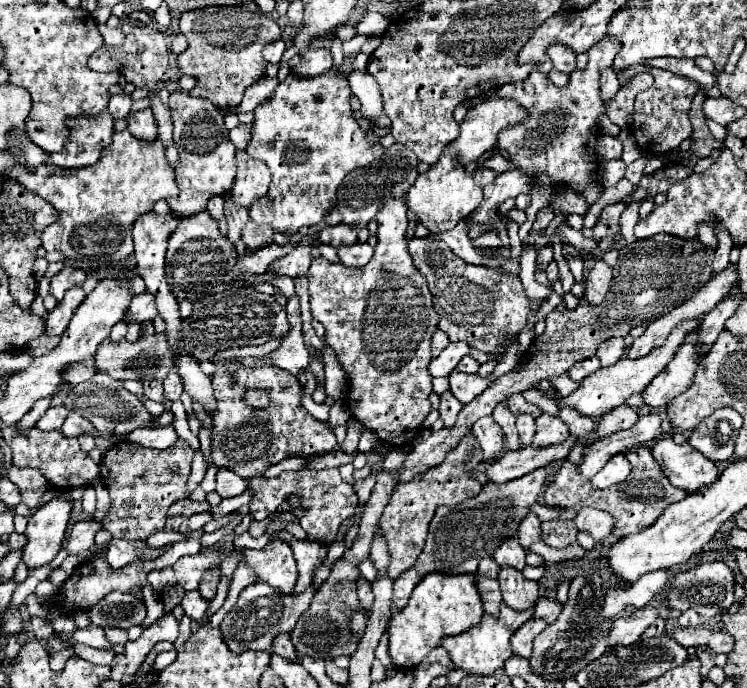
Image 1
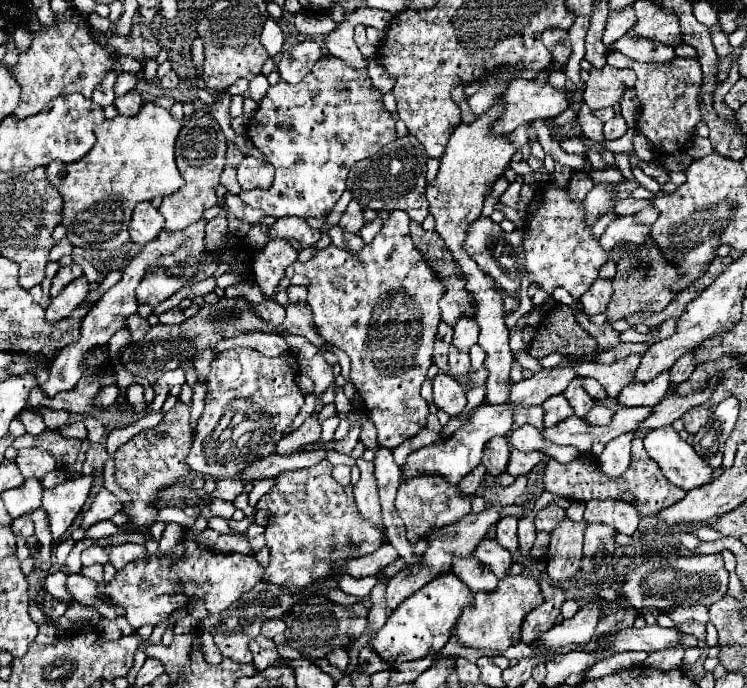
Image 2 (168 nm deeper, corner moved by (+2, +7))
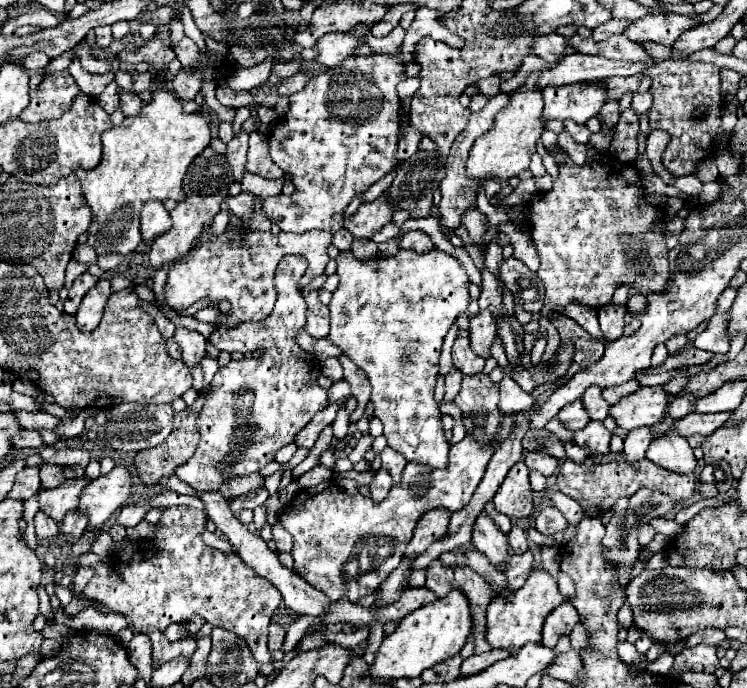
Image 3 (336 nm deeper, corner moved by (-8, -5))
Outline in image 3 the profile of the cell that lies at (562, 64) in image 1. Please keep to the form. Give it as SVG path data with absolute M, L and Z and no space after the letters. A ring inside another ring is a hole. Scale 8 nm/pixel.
M544 34L532 46L532 54L546 60L548 64L552 64L558 58L562 58L564 48L566 48L566 38L564 36L560 36L560 34Z

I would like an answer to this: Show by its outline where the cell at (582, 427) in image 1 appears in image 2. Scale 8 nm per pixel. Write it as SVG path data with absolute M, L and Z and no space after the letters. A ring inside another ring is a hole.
M574 378L574 380L568 384L564 396L566 396L566 400L570 402L570 406L574 408L574 414L576 414L578 418L584 418L584 416L590 412L590 408L594 406L594 400L586 394L586 390L582 388L582 384L580 384L578 378Z

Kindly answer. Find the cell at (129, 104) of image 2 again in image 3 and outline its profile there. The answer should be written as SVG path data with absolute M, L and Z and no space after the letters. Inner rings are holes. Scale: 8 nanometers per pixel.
M120 90L118 92L120 96L120 108L126 116L134 116L136 112L140 112L142 108L142 100L134 94L134 92L128 92L128 90Z

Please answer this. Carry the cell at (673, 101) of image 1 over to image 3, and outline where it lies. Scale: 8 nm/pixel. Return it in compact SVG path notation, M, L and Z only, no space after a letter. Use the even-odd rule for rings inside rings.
M664 60L644 74L652 76L650 92L654 104L650 108L650 130L666 130L670 134L668 148L662 154L662 166L674 178L696 174L698 164L710 154L710 146L722 124L724 100L720 90L720 68L708 62Z

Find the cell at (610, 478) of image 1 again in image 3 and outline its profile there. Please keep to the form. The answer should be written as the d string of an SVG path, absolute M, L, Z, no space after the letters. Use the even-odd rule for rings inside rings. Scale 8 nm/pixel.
M646 426L646 428L636 428L632 432L628 432L626 440L624 440L624 456L626 460L632 464L640 458L644 458L650 442L652 442L654 434L652 434L652 428Z

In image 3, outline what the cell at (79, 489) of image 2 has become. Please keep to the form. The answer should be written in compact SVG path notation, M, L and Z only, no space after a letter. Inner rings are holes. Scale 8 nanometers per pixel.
M114 466L110 474L92 480L80 496L80 512L90 516L90 526L104 524L130 496L132 474L126 466Z

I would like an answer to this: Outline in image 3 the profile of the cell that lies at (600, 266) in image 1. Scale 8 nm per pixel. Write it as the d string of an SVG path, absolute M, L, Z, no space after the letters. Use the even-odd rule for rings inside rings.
M608 304L598 310L598 320L600 320L600 330L604 332L606 342L614 342L624 334L624 306L614 306Z

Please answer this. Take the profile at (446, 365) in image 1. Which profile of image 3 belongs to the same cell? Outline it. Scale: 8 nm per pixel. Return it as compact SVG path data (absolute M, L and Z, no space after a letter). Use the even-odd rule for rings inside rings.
M480 310L470 320L470 344L472 350L482 356L484 360L490 358L490 344L496 336L496 322L490 310Z

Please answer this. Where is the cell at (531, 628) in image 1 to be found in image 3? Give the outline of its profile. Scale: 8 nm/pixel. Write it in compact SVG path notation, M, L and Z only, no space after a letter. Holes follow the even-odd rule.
M560 604L544 622L544 634L542 644L548 648L554 648L560 636L570 634L572 628L578 624L578 614L572 608L572 604Z

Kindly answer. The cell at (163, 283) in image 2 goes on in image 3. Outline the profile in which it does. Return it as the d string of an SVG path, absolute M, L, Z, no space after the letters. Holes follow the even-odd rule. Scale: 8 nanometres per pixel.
M208 228L202 232L198 242L192 246L192 252L182 256L168 270L168 282L164 286L166 304L172 310L190 308L194 302L206 298L210 306L218 308L222 300L230 302L228 312L218 310L218 324L232 328L246 320L264 320L276 302L274 272L278 262L288 254L304 254L308 260L308 270L298 282L302 290L312 278L324 274L326 262L330 260L326 248L332 242L330 232L304 232L304 234L286 234L274 236L272 232L252 232L252 230L226 230L222 236L212 236Z

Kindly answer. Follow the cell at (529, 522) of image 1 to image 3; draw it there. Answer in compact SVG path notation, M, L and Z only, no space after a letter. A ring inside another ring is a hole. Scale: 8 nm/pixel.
M530 550L524 552L524 554L520 554L520 556L510 556L508 558L508 564L504 568L504 574L508 578L508 584L506 584L506 588L498 590L498 594L504 594L506 590L516 592L518 588L522 588L532 568L534 568L534 556L532 556Z

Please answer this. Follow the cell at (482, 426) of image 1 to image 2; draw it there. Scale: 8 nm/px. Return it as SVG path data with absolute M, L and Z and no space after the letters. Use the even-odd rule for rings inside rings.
M494 436L490 440L490 444L486 444L486 448L484 448L482 464L486 466L486 470L490 474L498 476L500 472L504 472L508 456L510 456L510 446L508 446L506 436Z

